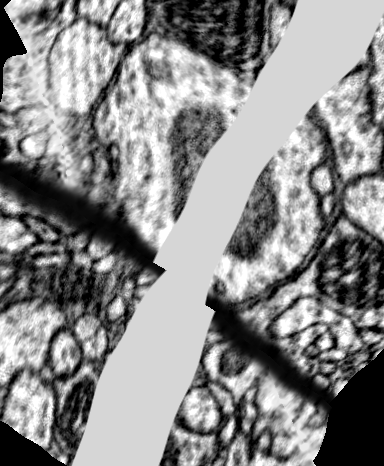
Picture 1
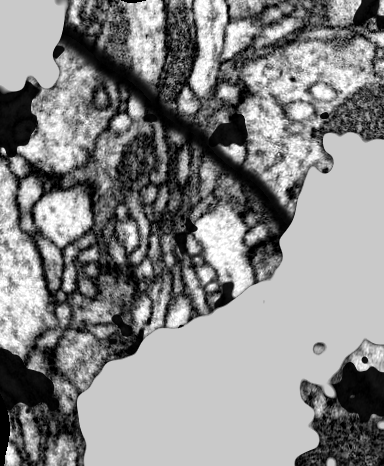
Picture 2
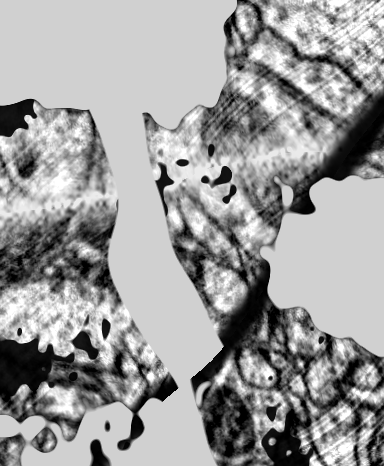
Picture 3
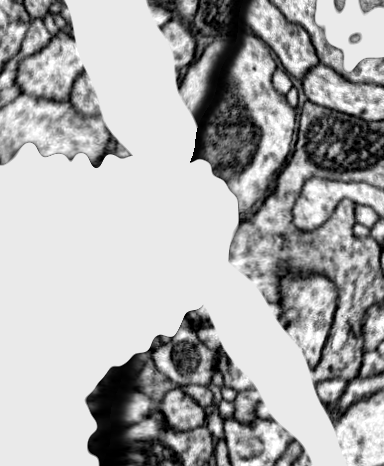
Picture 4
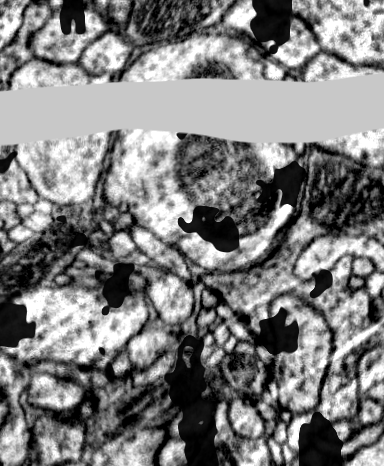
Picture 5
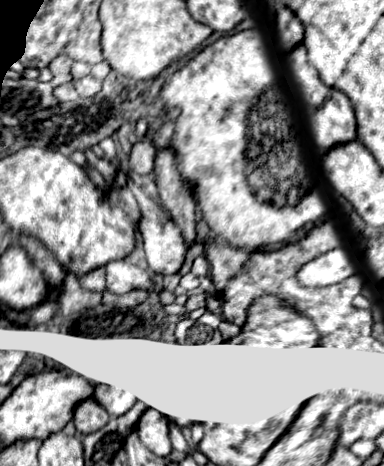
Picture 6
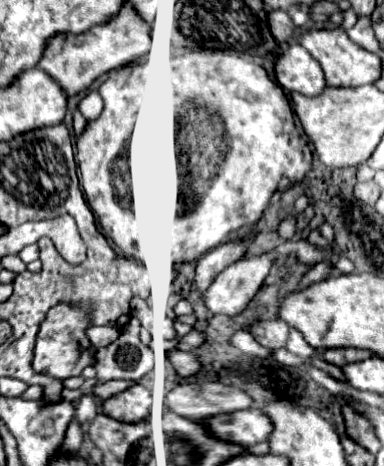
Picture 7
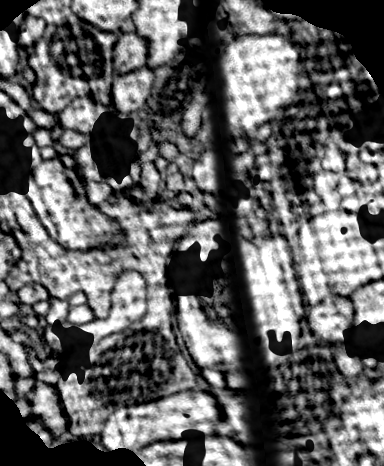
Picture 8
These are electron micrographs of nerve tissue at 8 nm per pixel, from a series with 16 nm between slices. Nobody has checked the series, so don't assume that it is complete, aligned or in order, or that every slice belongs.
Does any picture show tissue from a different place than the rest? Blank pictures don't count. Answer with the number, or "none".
2

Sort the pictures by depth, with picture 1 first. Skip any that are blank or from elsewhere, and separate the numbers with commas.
1, 7, 4, 8, 6, 5, 3

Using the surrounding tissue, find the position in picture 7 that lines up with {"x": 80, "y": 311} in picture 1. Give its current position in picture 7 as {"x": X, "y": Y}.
{"x": 251, "y": 390}

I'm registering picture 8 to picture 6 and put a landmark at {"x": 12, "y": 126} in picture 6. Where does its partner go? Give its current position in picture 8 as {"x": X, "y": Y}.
{"x": 325, "y": 89}

